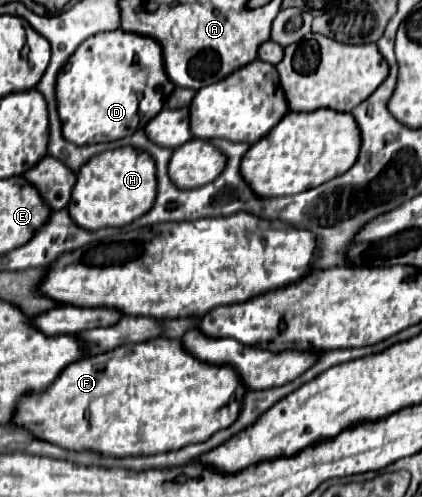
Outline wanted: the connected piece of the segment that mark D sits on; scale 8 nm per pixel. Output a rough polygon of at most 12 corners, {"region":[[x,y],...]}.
{"region":[[87,38],[57,76],[75,146],[143,130],[175,84],[157,40]]}

